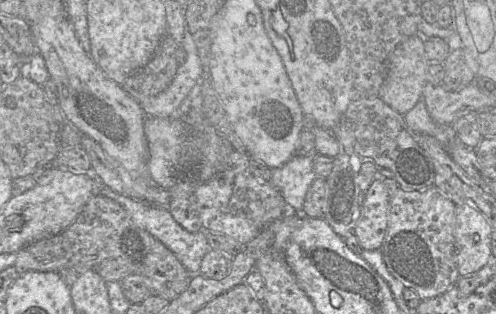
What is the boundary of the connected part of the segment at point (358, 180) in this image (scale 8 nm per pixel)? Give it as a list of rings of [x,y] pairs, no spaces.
[[[341,151],[333,162],[330,174],[325,178],[328,185],[328,205],[325,221],[341,237],[352,233],[363,215],[363,204],[368,188],[375,179],[378,166],[368,158]]]

